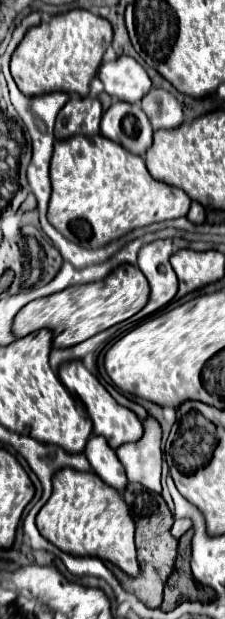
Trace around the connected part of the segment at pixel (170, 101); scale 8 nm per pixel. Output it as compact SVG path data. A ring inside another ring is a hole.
M151 89L141 99L141 107L149 117L153 129L175 129L183 123L179 101L165 89Z

